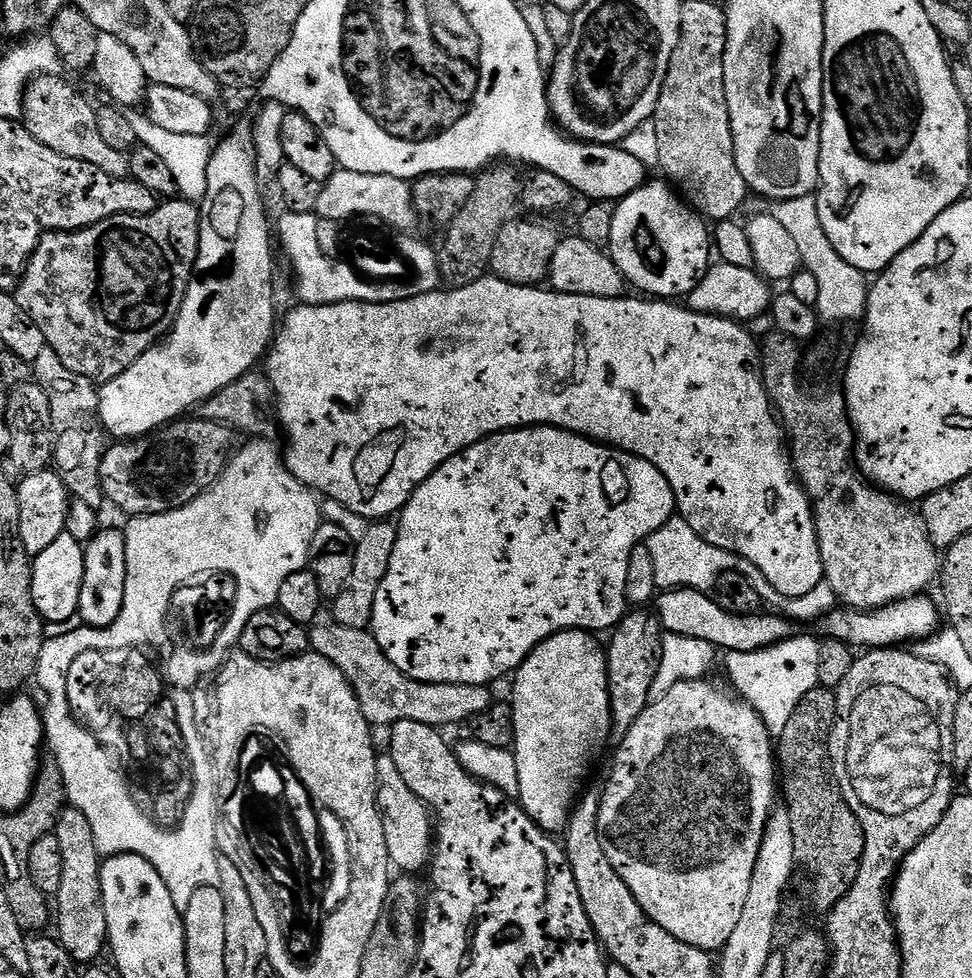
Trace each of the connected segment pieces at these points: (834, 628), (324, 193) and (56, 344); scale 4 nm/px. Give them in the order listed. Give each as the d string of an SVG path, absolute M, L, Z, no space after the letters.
M921 594L908 599L896 600L890 606L876 609L835 608L822 616L816 624L817 633L824 638L844 641L853 648L875 650L902 646L904 642L919 642L933 635L938 629L939 607L929 595Z
M337 169L321 187L315 215L319 219L345 222L354 216L380 218L387 227L402 232L411 231L418 221L418 213L413 206L411 185L392 175L360 174L357 171Z
M168 198L148 216L111 216L77 232L44 233L14 295L18 306L34 318L34 326L42 330L48 347L62 358L62 366L103 386L172 331L196 270L199 245L199 207L191 200Z

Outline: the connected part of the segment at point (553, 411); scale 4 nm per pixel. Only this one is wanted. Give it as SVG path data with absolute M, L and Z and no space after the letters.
M486 274L481 280L461 288L418 294L417 297L398 302L338 302L326 306L296 306L285 320L283 317L279 321L278 331L266 353L266 375L276 394L278 419L283 435L288 435L286 463L290 474L321 497L329 496L334 503L349 508L354 515L365 516L365 521L380 522L395 517L416 487L426 482L426 478L430 478L430 474L434 474L438 466L442 466L462 450L496 432L550 424L553 428L565 428L567 432L576 432L590 440L599 440L601 444L621 448L623 452L632 452L658 466L658 470L662 470L674 490L676 512L690 524L694 533L722 550L749 559L780 594L798 598L809 593L818 583L824 582L824 567L822 554L818 550L812 503L808 501L804 488L796 479L789 441L764 385L761 345L744 329L747 327L741 321L726 316L695 312L683 303L668 298L628 300L629 297L624 294L614 298L584 297L545 288L511 284L499 280L497 276Z

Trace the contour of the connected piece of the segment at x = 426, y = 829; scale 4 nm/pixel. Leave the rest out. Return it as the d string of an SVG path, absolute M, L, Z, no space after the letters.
M391 754L376 757L378 787L376 797L382 814L382 827L386 832L386 847L390 850L393 869L404 874L416 874L420 867L429 863L434 851L434 817L424 802L412 793L410 786L402 782L398 766L394 766Z

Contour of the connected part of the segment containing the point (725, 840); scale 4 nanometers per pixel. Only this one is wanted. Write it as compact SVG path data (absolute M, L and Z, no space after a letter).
M701 678L678 682L668 693L663 694L662 698L651 701L648 708L642 710L634 726L630 726L624 739L619 741L620 749L612 760L608 785L602 789L597 830L606 858L610 860L618 878L630 888L638 906L642 906L642 910L646 910L651 920L662 926L662 930L674 934L678 942L686 942L712 954L723 950L726 942L730 942L730 934L734 934L742 910L746 907L750 878L754 878L754 862L758 862L758 850L762 846L766 822L778 800L778 761L774 755L774 737L766 730L762 718L758 718L755 710L741 700L739 695L733 694L727 687L716 689L708 680L710 679Z

